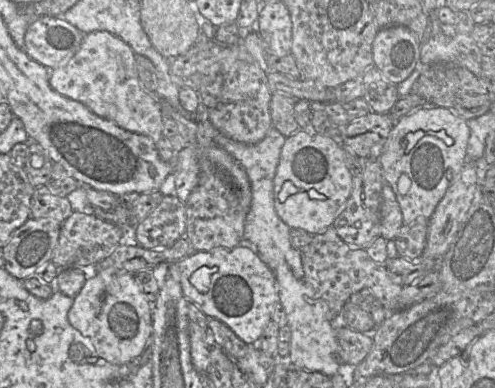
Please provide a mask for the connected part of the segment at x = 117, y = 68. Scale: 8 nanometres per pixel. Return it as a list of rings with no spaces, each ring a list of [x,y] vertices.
[[[107,31],[87,33],[74,55],[50,70],[49,85],[60,95],[81,102],[97,116],[157,142],[162,137],[163,129],[161,99],[142,87],[135,56],[128,44]]]

